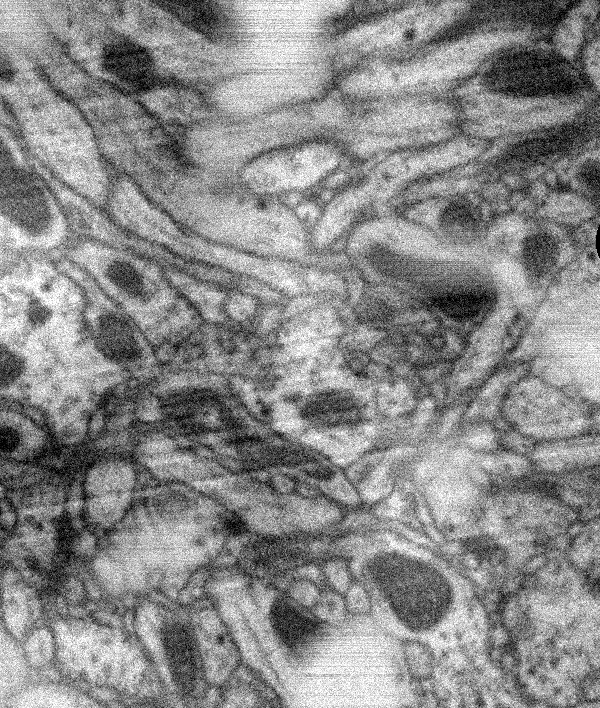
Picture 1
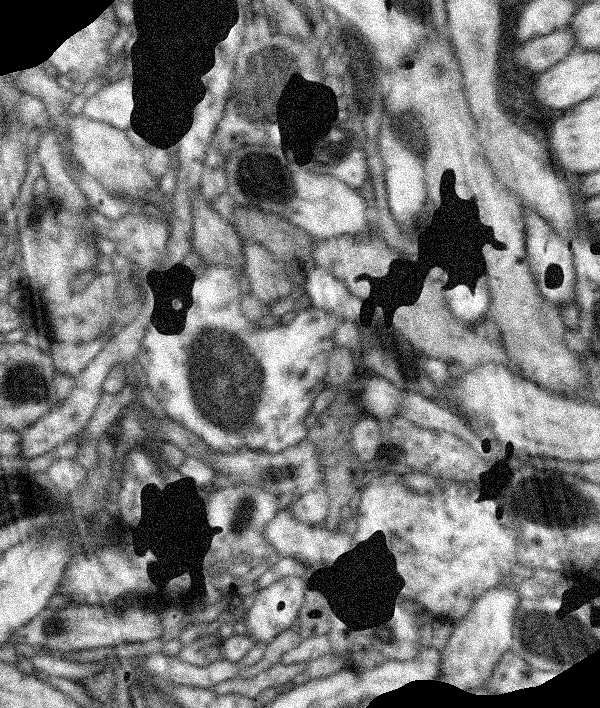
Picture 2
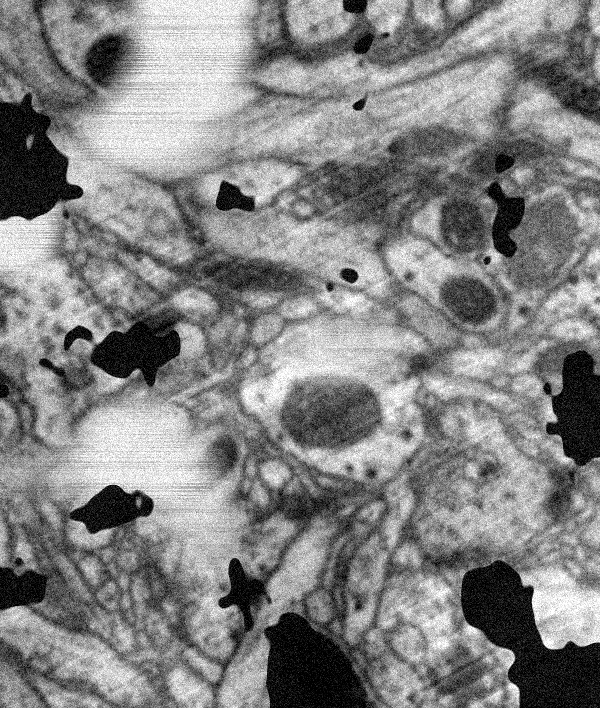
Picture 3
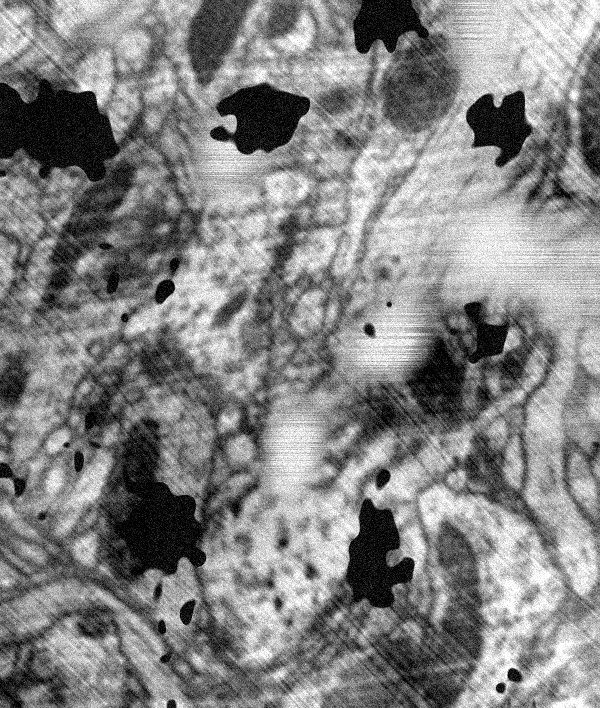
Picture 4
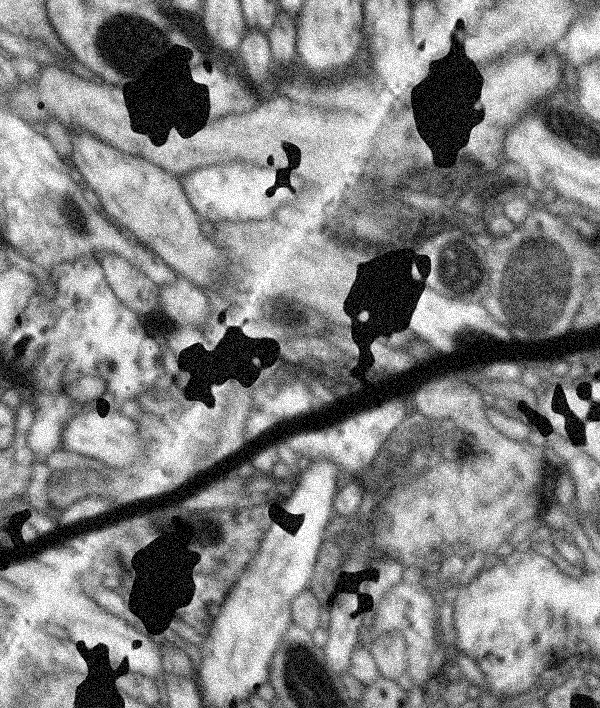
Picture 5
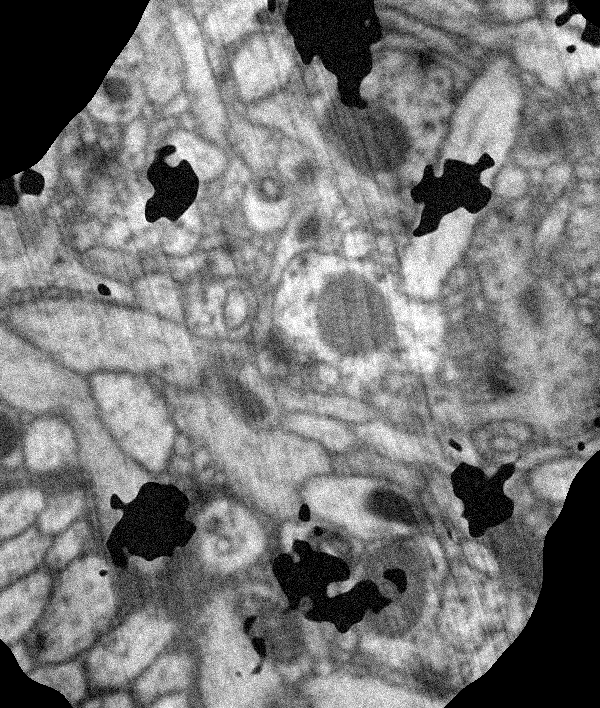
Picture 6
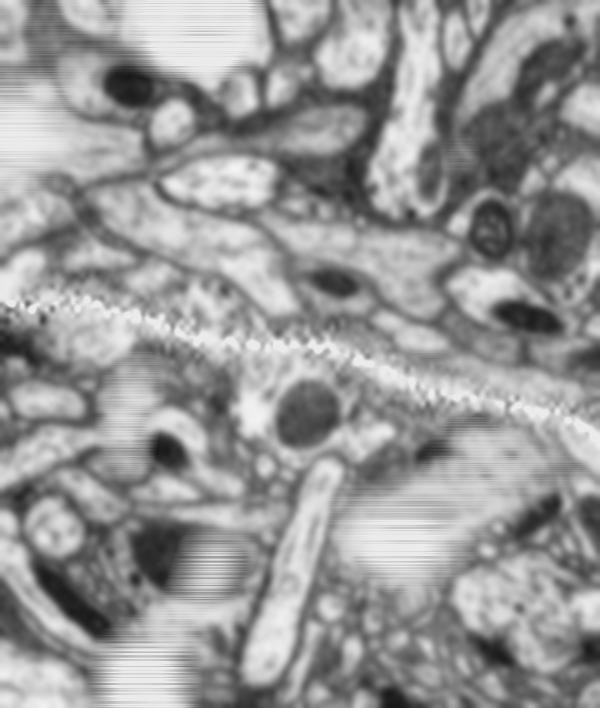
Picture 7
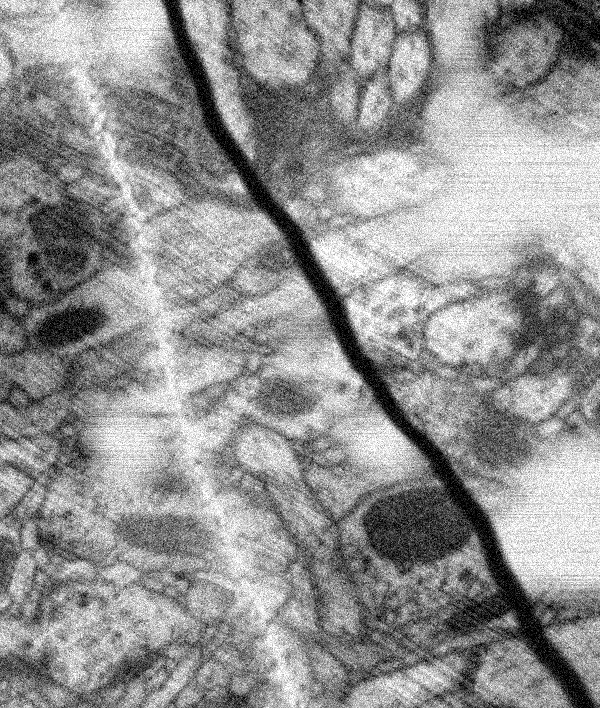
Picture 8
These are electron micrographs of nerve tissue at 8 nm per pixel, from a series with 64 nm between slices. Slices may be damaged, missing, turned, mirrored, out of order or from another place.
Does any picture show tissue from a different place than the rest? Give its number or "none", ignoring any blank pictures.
4

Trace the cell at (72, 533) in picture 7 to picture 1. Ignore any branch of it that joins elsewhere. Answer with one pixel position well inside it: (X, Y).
(108, 487)

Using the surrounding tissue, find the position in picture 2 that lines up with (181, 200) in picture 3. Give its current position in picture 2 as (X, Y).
(484, 356)

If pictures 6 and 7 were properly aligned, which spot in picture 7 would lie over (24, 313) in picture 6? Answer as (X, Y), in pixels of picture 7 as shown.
(84, 196)

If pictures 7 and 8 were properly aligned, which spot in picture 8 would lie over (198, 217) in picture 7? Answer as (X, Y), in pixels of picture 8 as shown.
(380, 225)

